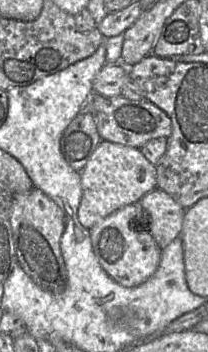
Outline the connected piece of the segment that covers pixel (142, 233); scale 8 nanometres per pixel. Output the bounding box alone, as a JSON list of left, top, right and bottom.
[89,203,161,287]

